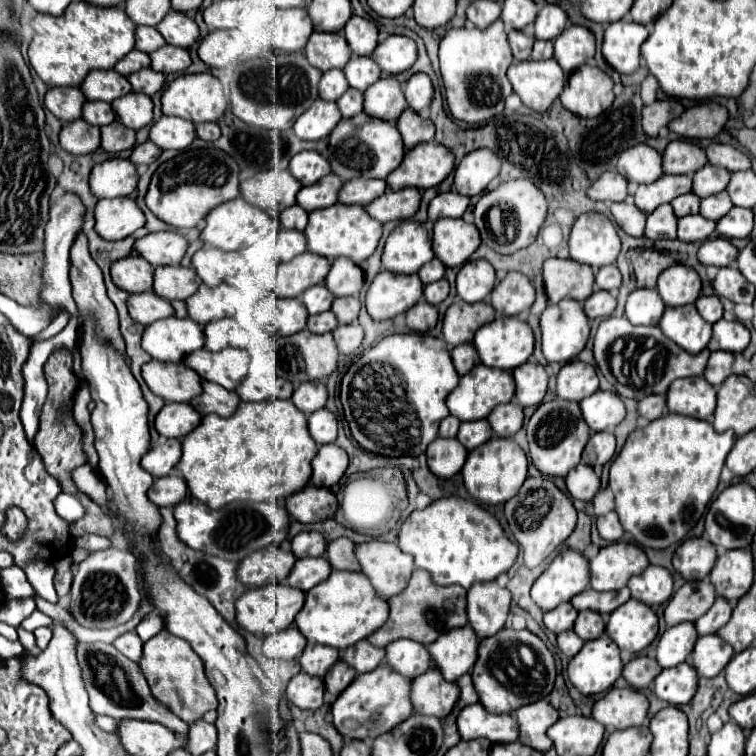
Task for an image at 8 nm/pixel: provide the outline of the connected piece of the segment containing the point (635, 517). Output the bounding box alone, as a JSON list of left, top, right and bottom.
[610,413,734,549]

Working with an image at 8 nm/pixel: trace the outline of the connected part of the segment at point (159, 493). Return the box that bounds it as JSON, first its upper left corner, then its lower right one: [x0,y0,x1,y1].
[148,475,188,507]

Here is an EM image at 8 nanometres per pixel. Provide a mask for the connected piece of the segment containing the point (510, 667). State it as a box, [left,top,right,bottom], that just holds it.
[472,627,556,713]

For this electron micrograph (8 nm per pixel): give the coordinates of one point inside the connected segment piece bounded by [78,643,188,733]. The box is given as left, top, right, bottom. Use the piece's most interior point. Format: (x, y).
(117, 688)

